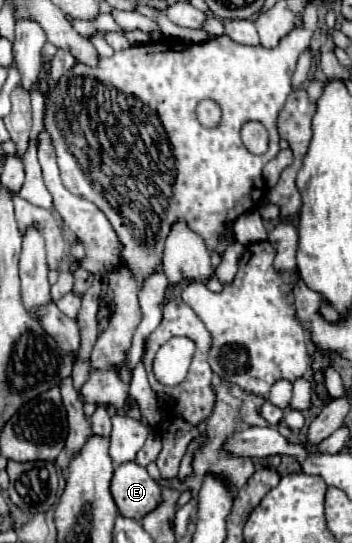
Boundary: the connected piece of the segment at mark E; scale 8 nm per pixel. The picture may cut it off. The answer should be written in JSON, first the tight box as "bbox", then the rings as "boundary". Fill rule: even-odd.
{"bbox":[112,462,162,520],"boundary":[[[136,462],[120,464],[112,478],[112,496],[120,514],[142,520],[162,502],[160,484]]]}

